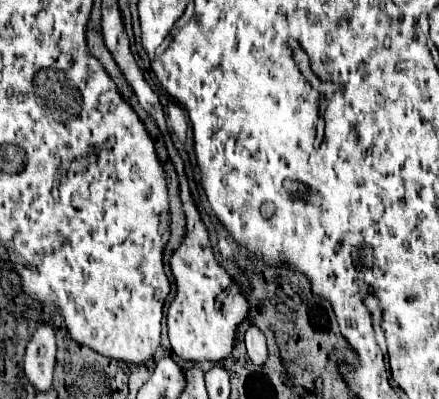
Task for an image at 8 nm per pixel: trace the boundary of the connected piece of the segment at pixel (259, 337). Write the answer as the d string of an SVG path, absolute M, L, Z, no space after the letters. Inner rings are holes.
M251 325L245 332L245 344L247 344L247 352L249 352L249 360L255 366L261 366L267 362L267 341L263 332Z

